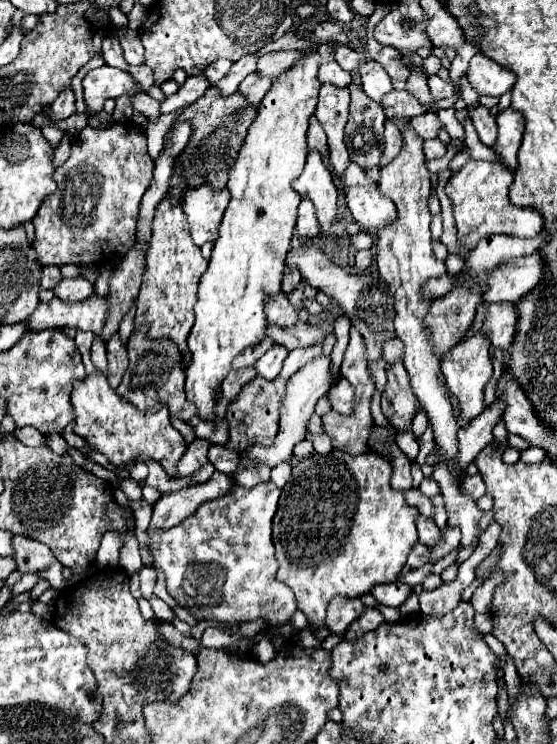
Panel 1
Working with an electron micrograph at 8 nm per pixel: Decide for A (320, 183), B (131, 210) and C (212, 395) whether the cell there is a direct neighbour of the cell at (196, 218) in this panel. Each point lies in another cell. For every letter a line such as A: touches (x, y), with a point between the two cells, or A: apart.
A: apart
B: apart
C: touches (223, 213)

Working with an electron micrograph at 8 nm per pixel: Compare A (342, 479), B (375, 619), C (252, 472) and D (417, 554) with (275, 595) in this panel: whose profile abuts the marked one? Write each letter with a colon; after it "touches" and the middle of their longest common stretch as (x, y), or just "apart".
A: touches (276, 556)
B: apart
C: touches (251, 487)
D: apart

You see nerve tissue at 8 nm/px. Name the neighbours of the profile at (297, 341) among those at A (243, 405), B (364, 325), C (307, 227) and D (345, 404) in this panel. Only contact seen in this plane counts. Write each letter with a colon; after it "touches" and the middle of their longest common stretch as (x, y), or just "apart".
A: touches (305, 347)
B: apart
C: apart
D: apart

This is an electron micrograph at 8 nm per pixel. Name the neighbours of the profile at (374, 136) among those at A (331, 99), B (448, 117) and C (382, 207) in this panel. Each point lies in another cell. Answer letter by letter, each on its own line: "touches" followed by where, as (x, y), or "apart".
A: touches (346, 124)
B: apart
C: touches (357, 165)

